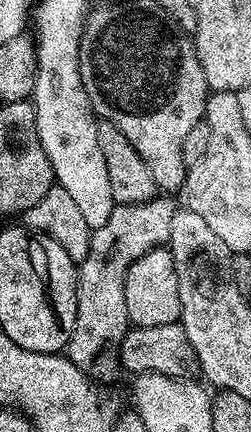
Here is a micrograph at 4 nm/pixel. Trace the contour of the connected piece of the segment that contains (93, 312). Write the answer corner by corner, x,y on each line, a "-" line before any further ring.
156,195
145,203
116,205
106,223
93,230
89,255
78,262
77,319
65,353
80,371
96,383
111,383
121,373
119,348
129,328
125,307
127,268
141,255
166,246
171,240
173,215
177,208
170,196

